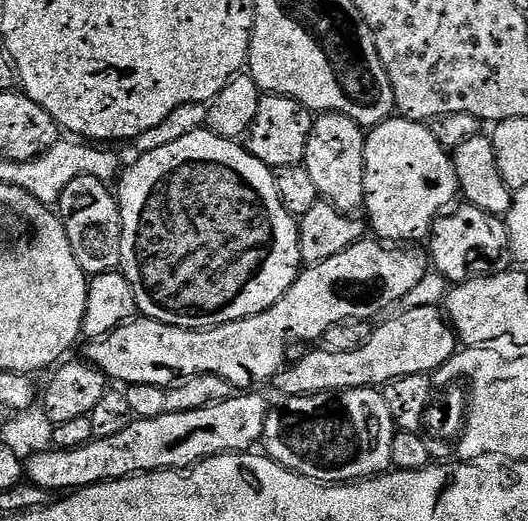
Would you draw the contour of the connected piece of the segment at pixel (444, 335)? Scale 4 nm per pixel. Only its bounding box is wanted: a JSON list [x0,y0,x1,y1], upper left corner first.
[273,305,457,398]

